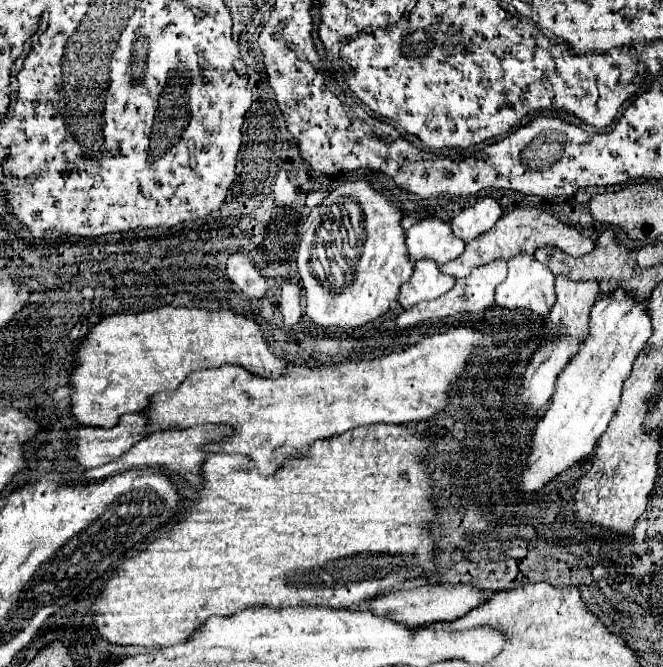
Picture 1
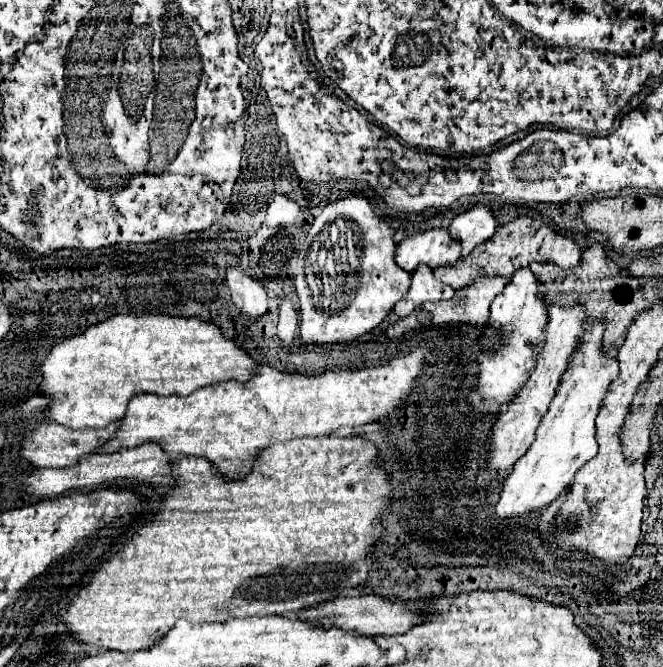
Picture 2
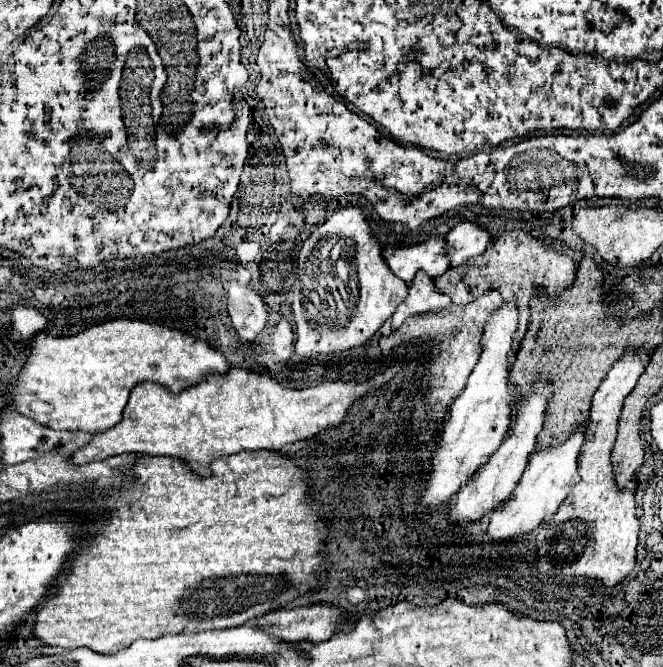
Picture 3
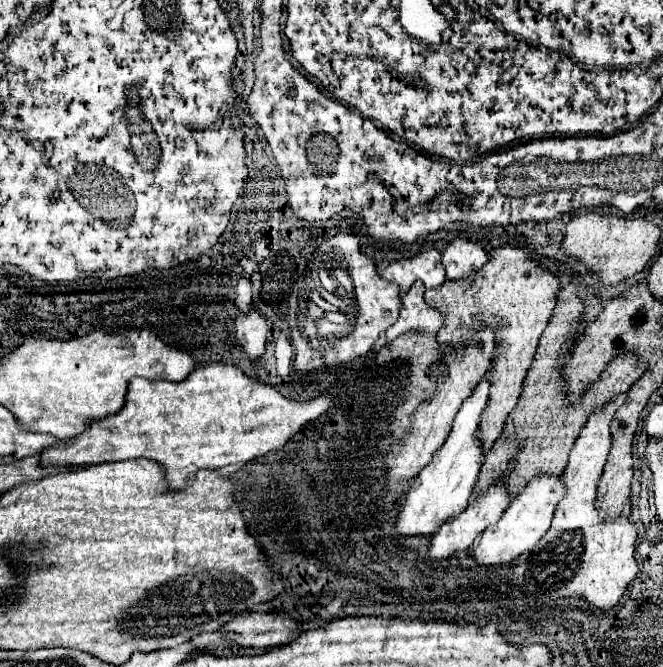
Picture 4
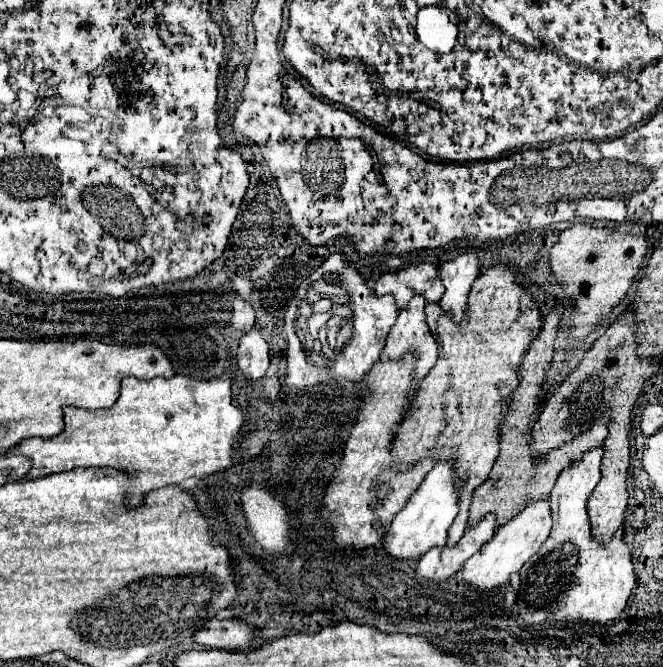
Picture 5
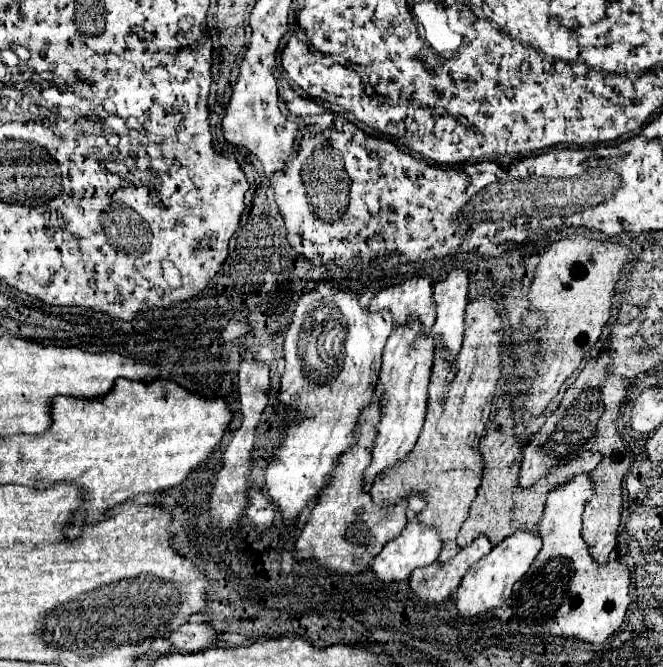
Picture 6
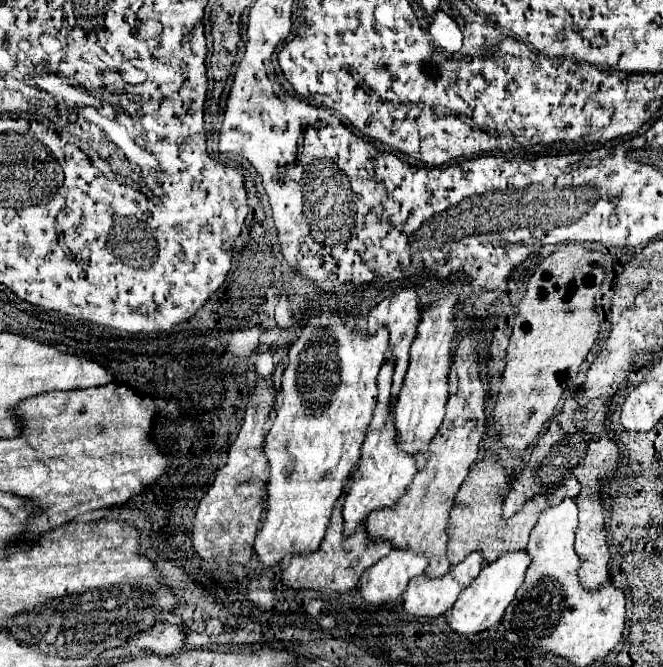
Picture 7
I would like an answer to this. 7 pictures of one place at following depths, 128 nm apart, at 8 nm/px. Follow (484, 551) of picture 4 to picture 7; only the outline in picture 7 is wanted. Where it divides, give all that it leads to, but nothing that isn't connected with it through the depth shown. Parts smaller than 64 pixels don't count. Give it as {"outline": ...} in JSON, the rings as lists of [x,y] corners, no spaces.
{"outline":[[[516,550],[516,552],[506,552],[492,564],[484,564],[482,572],[476,576],[476,580],[472,580],[470,588],[464,588],[464,592],[460,592],[454,608],[450,610],[448,622],[452,630],[458,634],[476,634],[500,622],[506,606],[512,602],[516,590],[524,582],[524,574],[528,570],[530,560],[532,558],[528,558],[526,550]]]}

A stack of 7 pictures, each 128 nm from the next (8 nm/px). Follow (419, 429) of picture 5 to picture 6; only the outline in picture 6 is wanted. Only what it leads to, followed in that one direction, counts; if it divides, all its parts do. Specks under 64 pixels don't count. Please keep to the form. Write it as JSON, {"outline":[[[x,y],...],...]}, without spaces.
{"outline":[[[482,292],[468,302],[464,342],[456,364],[434,360],[428,390],[428,414],[414,450],[404,464],[396,464],[388,476],[380,476],[370,490],[372,500],[378,504],[396,504],[400,498],[408,498],[416,492],[426,494],[426,508],[416,516],[420,522],[438,528],[444,542],[438,558],[440,562],[454,558],[460,550],[456,536],[462,522],[468,518],[470,504],[476,498],[476,488],[480,486],[480,472],[484,472],[484,460],[480,460],[478,444],[484,436],[504,368],[504,328],[496,306],[498,300],[492,298],[490,292]]]}

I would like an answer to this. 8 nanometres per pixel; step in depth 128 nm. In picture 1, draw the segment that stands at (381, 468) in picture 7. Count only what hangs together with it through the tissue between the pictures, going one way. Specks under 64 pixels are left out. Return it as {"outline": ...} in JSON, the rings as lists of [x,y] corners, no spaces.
{"outline":[[[418,260],[414,262],[414,274],[408,282],[400,286],[398,302],[402,308],[410,308],[424,300],[434,300],[446,294],[454,286],[456,278],[442,274],[434,260]]]}

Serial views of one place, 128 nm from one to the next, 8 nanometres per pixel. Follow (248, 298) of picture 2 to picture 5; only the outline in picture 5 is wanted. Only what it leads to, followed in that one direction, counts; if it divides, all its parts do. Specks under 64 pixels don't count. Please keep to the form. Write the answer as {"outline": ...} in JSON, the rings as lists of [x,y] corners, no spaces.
{"outline":[[[252,328],[250,332],[246,332],[242,338],[240,338],[240,346],[238,346],[238,366],[240,370],[256,380],[256,378],[262,378],[268,364],[270,364],[270,358],[268,358],[268,344],[266,340],[262,338],[260,330],[258,328]]]}

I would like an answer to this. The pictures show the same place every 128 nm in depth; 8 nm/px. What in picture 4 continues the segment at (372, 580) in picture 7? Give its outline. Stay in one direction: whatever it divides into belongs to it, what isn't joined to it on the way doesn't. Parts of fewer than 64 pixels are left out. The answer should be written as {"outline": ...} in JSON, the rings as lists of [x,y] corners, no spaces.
{"outline":[[[482,376],[482,380],[472,390],[472,396],[464,400],[460,412],[456,414],[448,440],[442,444],[440,450],[436,450],[436,456],[432,456],[430,464],[422,468],[416,480],[412,480],[412,486],[406,492],[404,506],[398,516],[400,534],[436,534],[440,530],[440,524],[448,516],[458,514],[468,506],[468,500],[474,492],[484,460],[484,446],[480,444],[478,432],[480,432],[482,412],[488,404],[488,392],[490,392],[490,378]]]}

